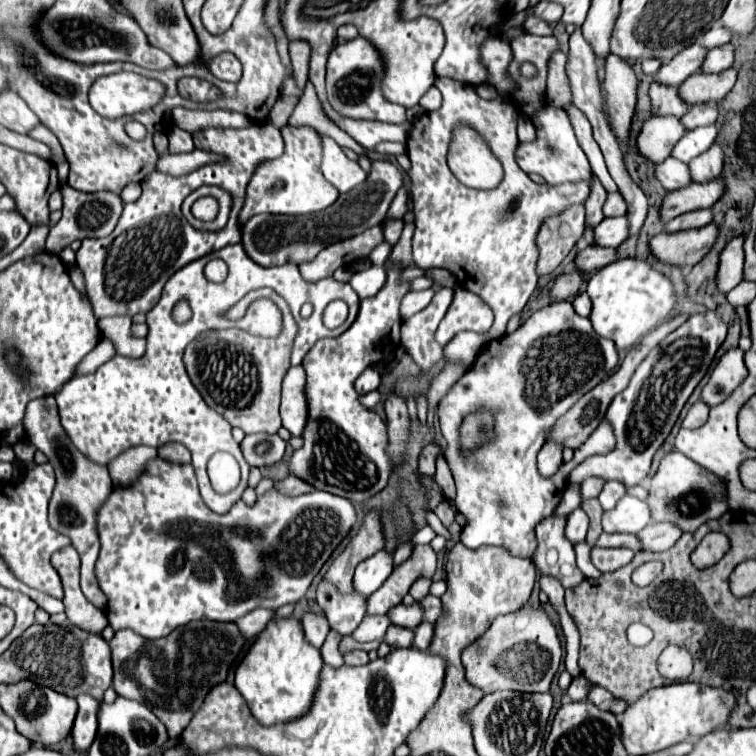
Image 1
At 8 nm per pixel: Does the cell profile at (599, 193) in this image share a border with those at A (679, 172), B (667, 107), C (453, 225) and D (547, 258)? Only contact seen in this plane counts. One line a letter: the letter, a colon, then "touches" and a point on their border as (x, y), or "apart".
A: apart
B: apart
C: touches (590, 192)
D: touches (585, 214)

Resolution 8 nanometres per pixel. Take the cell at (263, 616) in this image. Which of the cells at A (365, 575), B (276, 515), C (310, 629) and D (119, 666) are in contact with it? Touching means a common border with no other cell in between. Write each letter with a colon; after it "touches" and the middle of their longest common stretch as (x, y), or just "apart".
A: apart
B: touches (253, 610)
C: apart
D: touches (242, 632)

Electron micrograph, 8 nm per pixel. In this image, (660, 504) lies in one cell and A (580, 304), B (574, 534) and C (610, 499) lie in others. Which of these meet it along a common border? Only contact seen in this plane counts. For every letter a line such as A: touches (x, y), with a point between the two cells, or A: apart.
A: apart
B: apart
C: apart

